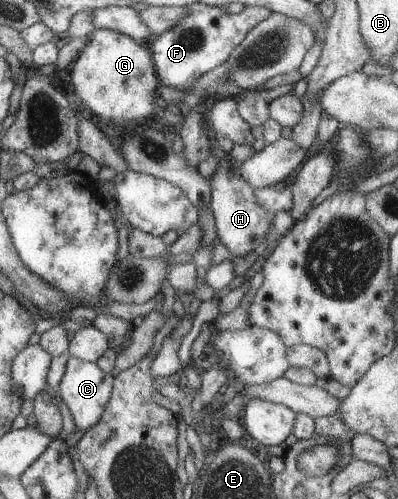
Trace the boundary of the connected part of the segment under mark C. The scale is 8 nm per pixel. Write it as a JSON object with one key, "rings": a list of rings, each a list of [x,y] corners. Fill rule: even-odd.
{"rings":[[[68,357],[64,373],[56,386],[62,402],[68,407],[72,422],[80,432],[94,426],[104,412],[104,407],[111,395],[113,376],[102,372],[95,362]]]}

